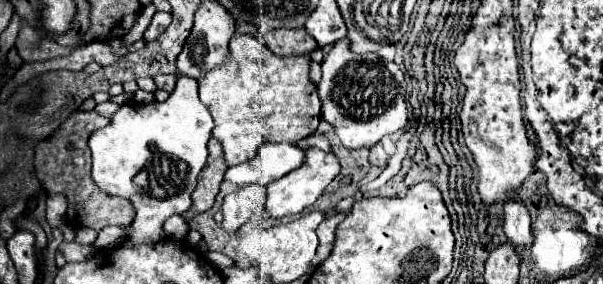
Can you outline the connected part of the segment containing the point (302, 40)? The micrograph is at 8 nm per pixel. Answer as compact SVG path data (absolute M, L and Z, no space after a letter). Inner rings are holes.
M302 28L272 30L266 36L262 36L262 40L276 56L300 56L300 54L310 54L312 50L318 48L314 38L310 38Z

